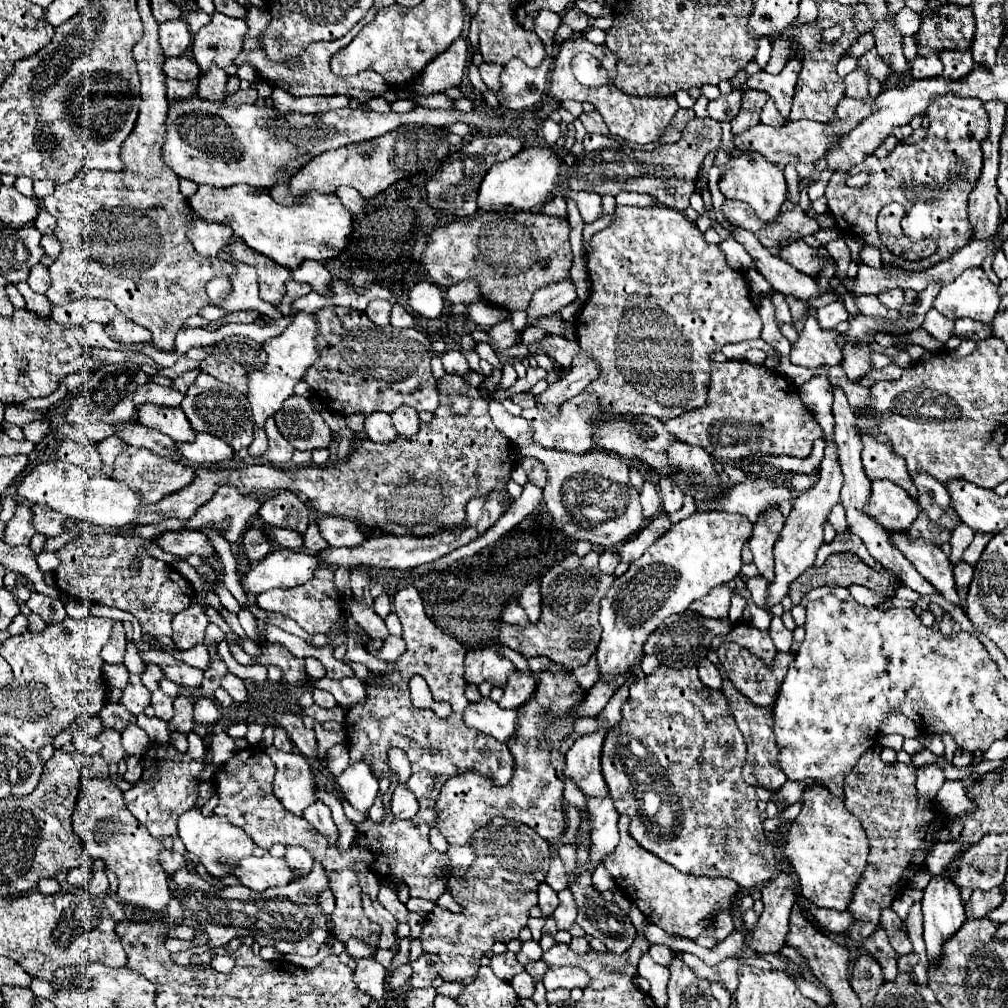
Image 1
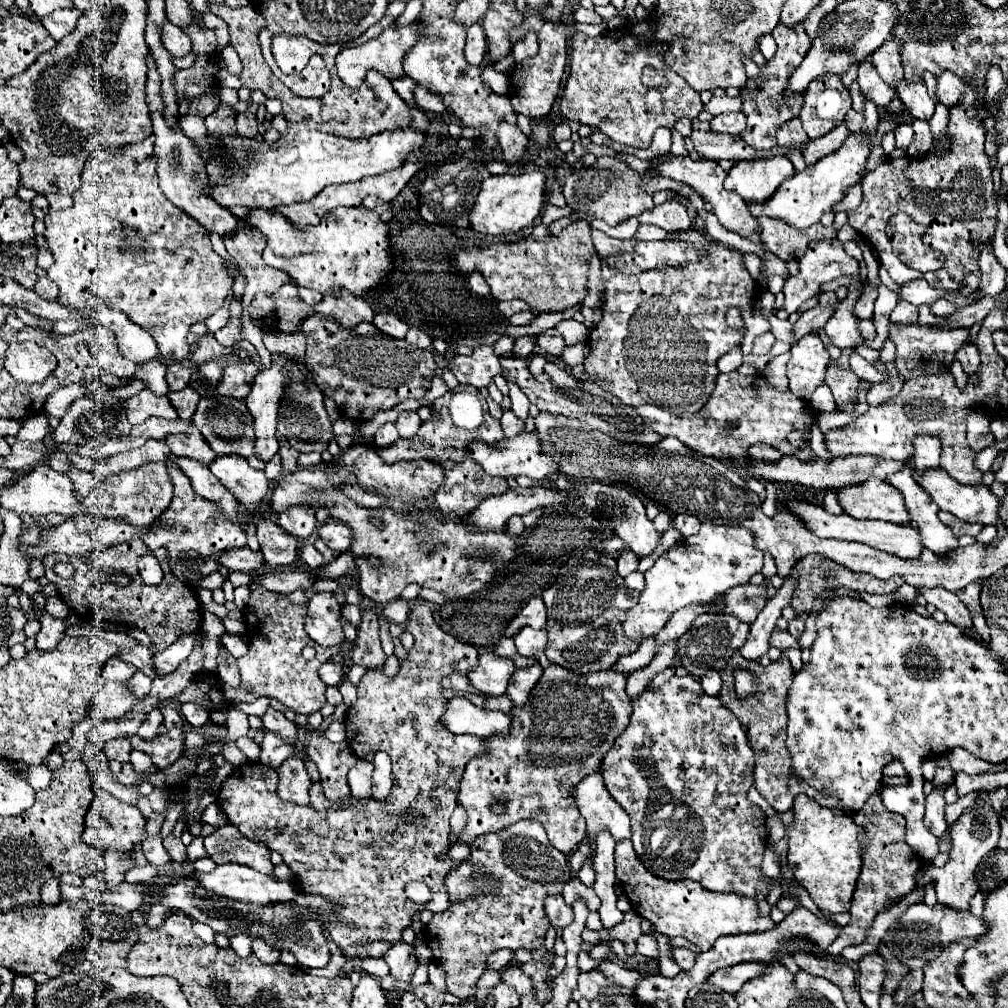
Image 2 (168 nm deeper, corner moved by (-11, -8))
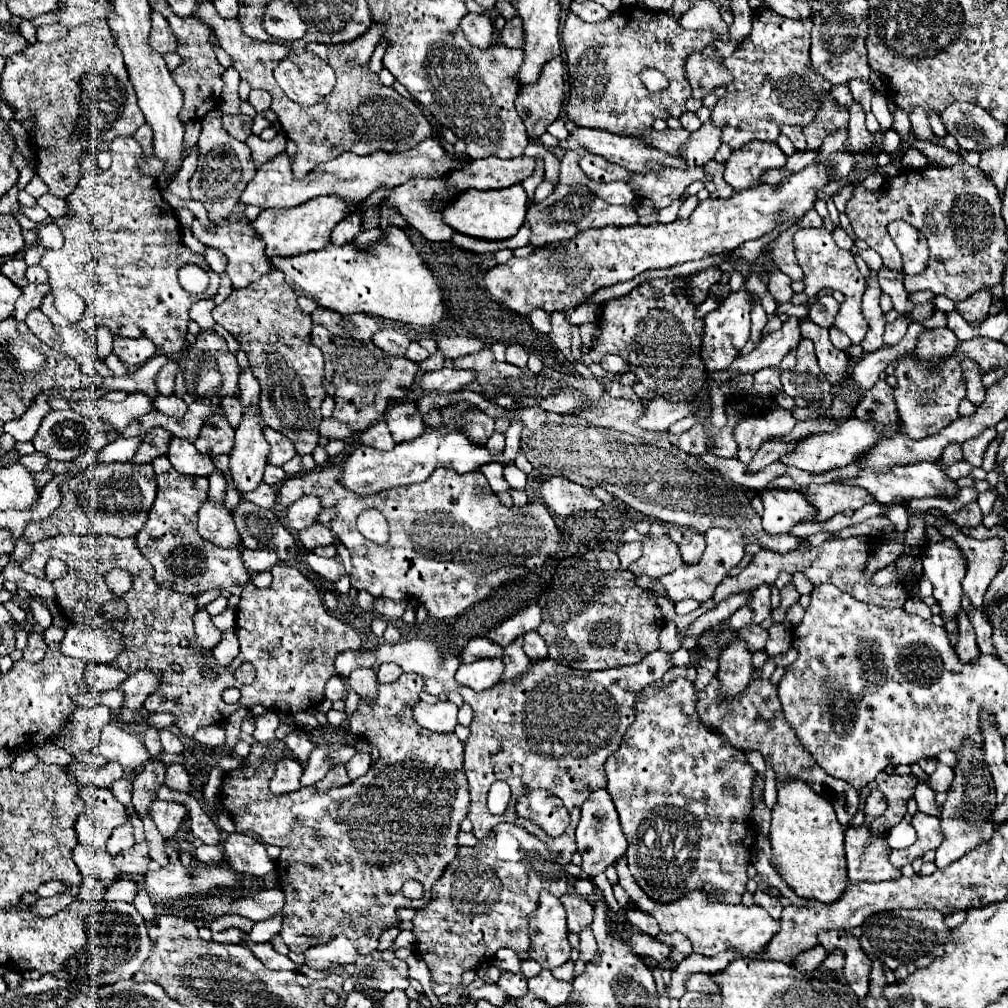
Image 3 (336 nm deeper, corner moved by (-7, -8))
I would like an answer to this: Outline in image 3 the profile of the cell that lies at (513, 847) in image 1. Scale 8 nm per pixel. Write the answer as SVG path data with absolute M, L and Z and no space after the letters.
M499 824L491 830L491 836L481 840L477 846L467 848L461 846L457 858L445 868L443 876L431 888L431 902L417 910L413 918L413 934L415 934L415 952L425 960L431 972L431 982L449 984L457 988L461 982L461 974L465 970L475 970L483 964L483 960L493 958L499 948L511 948L515 952L529 950L529 934L527 934L527 916L537 906L539 890L549 890L555 896L567 894L569 876L565 866L553 862L553 856L545 850L543 842L529 836L523 828L513 824Z

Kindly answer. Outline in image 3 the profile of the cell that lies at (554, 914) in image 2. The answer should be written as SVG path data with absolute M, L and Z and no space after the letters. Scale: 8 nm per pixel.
M541 890L537 908L529 914L529 938L529 958L539 962L541 968L553 970L571 958L565 908L559 898L547 890Z

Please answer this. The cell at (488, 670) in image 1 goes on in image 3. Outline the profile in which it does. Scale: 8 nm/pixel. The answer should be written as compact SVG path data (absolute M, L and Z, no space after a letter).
M483 658L471 664L461 664L455 680L463 686L469 686L475 692L495 686L503 676L503 662L497 658Z

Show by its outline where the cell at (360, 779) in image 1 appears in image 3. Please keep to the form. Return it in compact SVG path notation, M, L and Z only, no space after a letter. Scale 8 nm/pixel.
M357 750L355 756L345 764L347 774L349 774L351 780L363 776L369 770L369 766L371 766L371 754L369 752L363 752L363 750Z

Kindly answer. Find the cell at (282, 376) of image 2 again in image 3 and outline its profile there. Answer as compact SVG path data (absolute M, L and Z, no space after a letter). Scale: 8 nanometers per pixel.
M257 408L241 416L235 432L235 444L229 452L229 472L237 492L251 492L261 484L267 466L269 444L263 438L263 420Z

